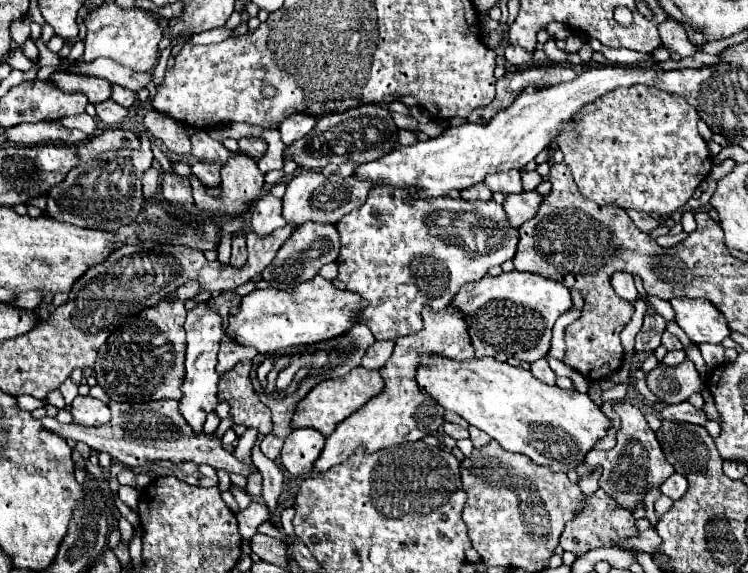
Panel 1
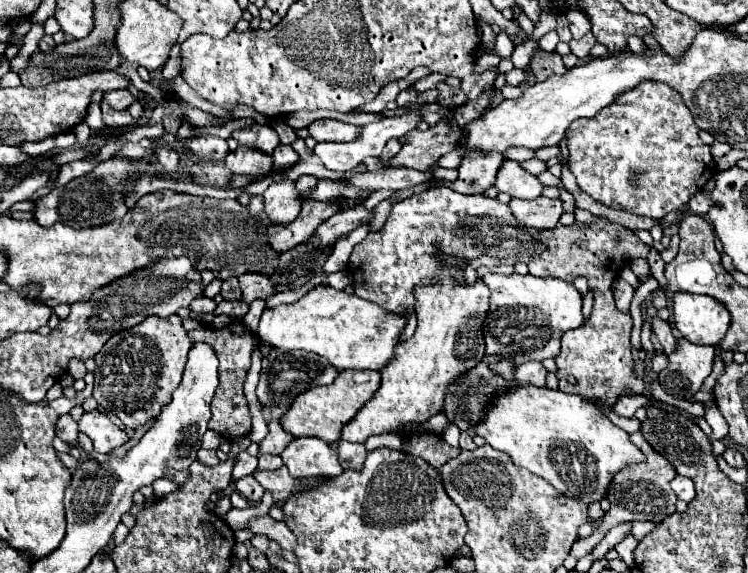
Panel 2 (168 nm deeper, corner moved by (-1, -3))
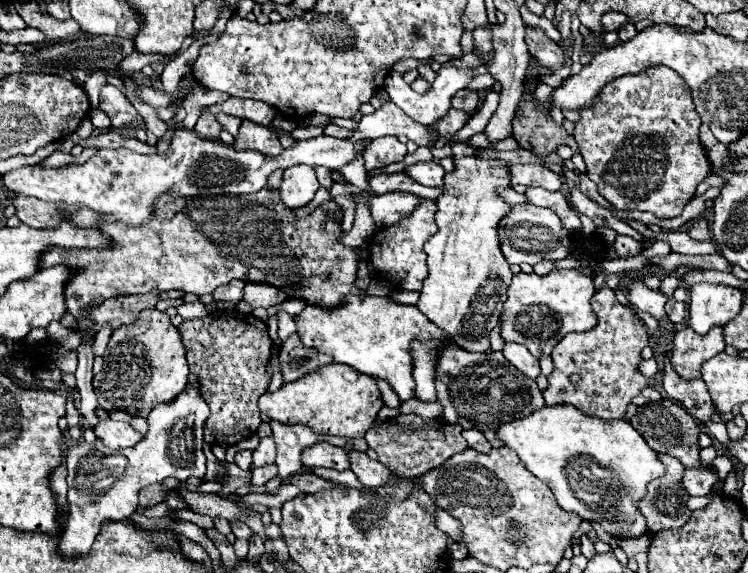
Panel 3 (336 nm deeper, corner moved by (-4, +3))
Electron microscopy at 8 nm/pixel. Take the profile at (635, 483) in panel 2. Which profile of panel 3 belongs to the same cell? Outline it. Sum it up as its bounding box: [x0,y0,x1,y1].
[640,455,692,531]

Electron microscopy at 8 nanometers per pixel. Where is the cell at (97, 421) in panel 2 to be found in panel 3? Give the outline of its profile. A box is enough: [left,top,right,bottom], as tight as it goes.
[94,419,142,451]

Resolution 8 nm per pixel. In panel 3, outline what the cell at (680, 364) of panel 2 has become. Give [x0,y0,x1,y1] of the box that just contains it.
[672,327,724,379]

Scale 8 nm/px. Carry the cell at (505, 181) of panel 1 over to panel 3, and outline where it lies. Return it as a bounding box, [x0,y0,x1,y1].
[512,165,562,191]

